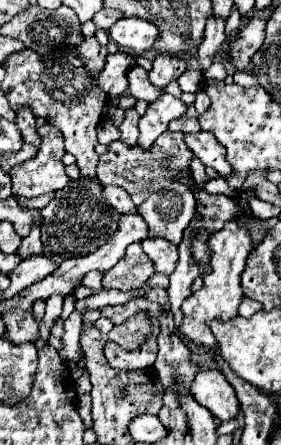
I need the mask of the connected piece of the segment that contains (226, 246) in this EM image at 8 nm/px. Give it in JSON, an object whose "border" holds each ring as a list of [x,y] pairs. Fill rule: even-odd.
{"border":[[[228,222],[228,226],[224,226],[224,230],[216,232],[208,240],[208,246],[212,250],[212,258],[210,258],[212,272],[204,276],[204,286],[198,292],[194,292],[188,300],[184,300],[184,306],[182,306],[184,322],[180,326],[180,332],[192,342],[196,342],[208,350],[216,350],[216,340],[214,340],[214,334],[210,332],[208,320],[228,322],[230,318],[234,318],[238,314],[238,306],[244,298],[242,288],[240,288],[240,274],[242,274],[242,270],[246,266],[246,258],[252,250],[252,240],[248,238],[246,230],[238,228],[238,222]]]}

